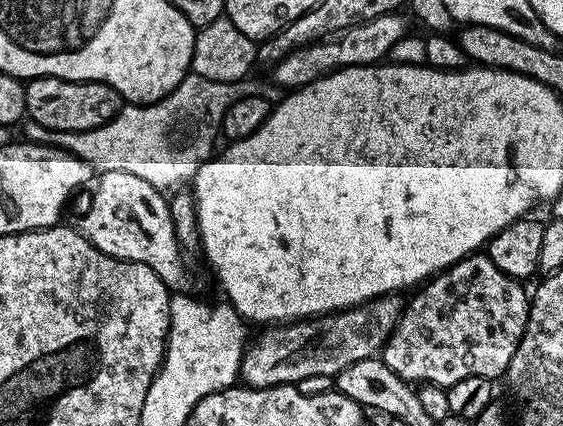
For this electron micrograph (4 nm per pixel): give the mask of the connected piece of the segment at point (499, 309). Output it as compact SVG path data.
M474 254L464 256L457 264L452 264L451 267L445 269L444 272L437 273L424 286L418 287L410 300L401 309L401 317L397 320L395 330L389 335L389 341L386 342L383 349L383 359L385 365L396 374L398 378L406 382L420 382L421 384L434 384L437 387L449 389L455 386L455 382L463 382L463 378L487 378L491 381L496 381L497 376L504 377L509 370L509 363L515 354L515 350L521 341L521 335L525 332L525 323L529 317L529 306L531 303L530 297L525 296L526 285L520 280L513 280L507 274L503 274L503 270L499 270L499 266L495 266L495 262L491 262L488 255Z

